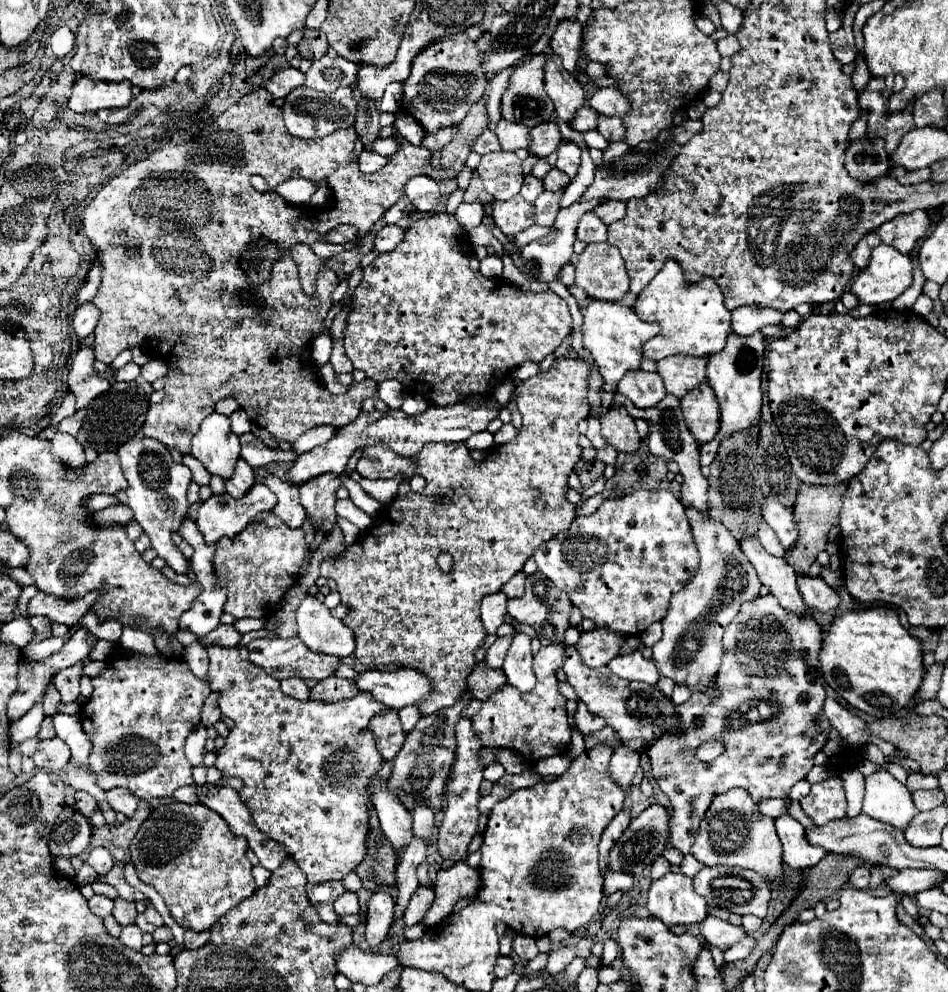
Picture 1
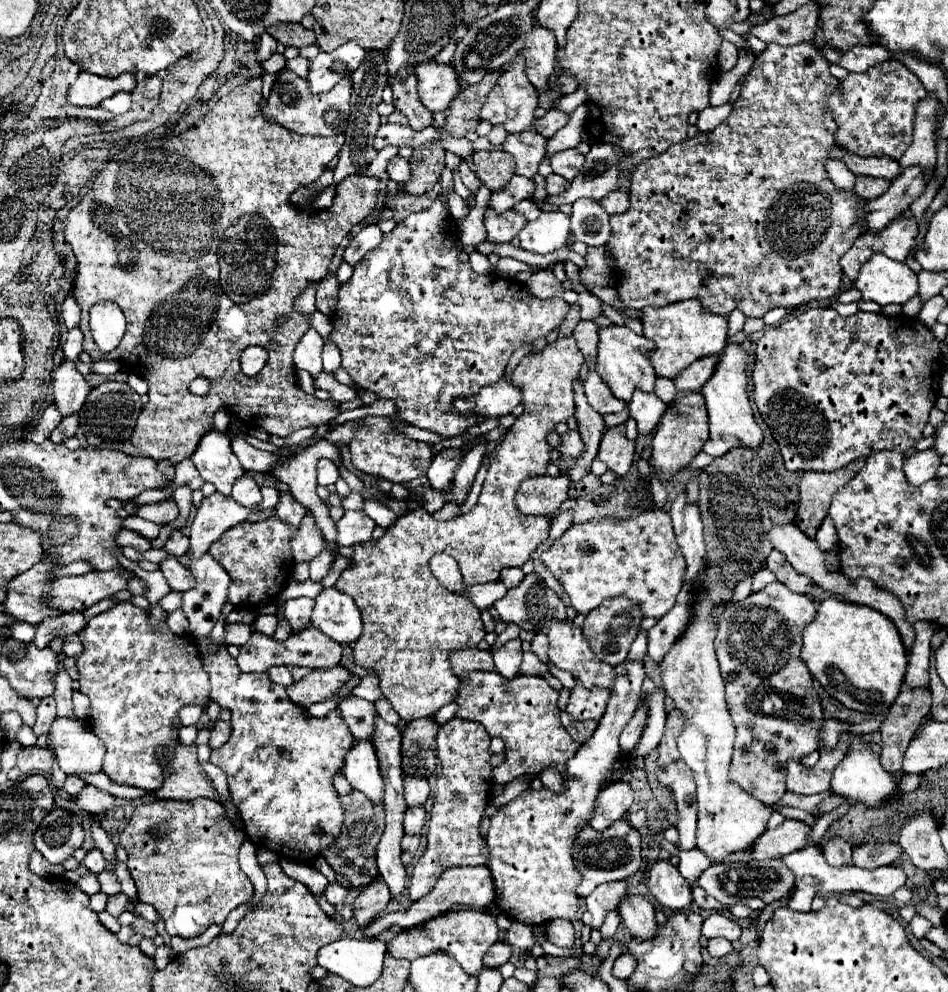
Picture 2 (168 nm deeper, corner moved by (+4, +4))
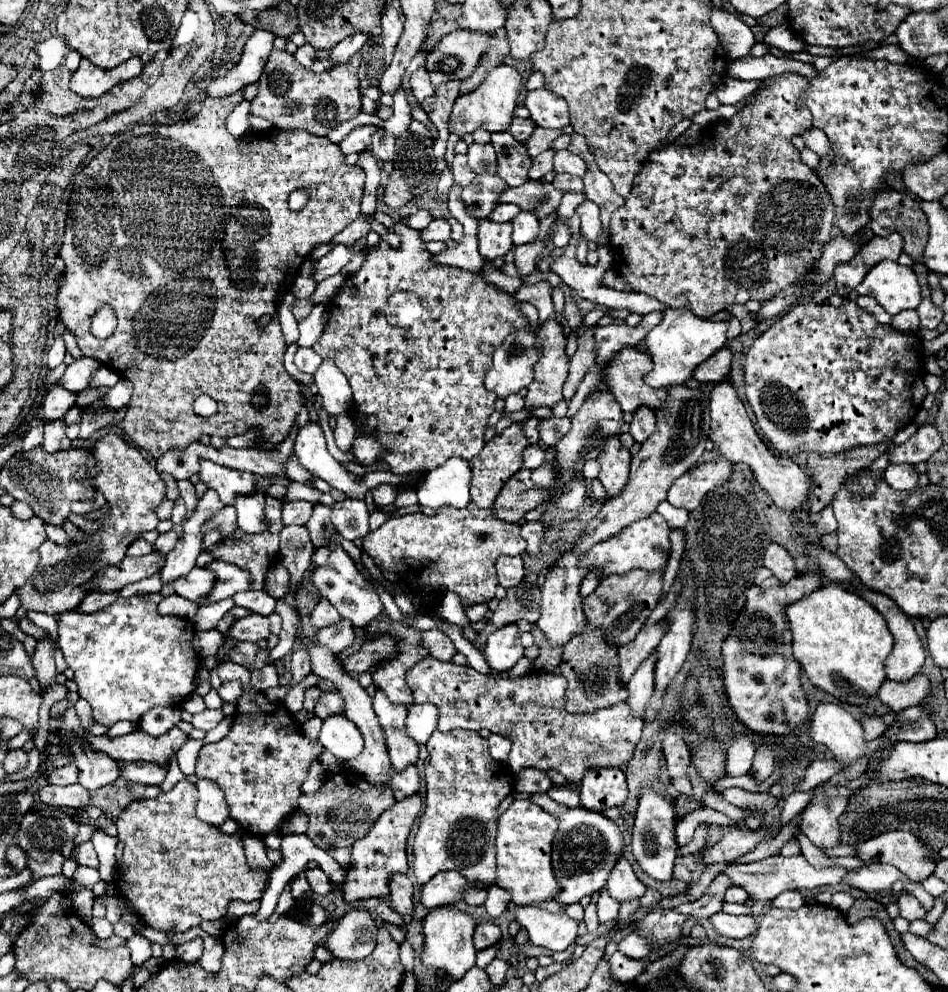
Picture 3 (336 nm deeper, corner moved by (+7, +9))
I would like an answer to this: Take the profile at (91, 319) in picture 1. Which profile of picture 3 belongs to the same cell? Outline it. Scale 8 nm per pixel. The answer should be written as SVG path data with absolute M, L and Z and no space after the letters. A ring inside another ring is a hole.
M55 337L49 353L47 353L47 369L55 369L57 365L63 363L63 357L65 357L65 341L63 337Z

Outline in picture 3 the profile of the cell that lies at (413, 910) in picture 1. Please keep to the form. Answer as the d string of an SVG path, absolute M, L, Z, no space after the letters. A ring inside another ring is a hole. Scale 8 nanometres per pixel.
M435 731L427 743L429 763L425 767L425 811L419 823L419 831L413 843L413 869L421 885L425 885L439 871L457 871L469 883L477 887L491 887L497 881L495 873L495 835L499 815L495 813L499 803L513 791L513 773L507 765L497 763L489 755L487 739L479 737L475 731Z

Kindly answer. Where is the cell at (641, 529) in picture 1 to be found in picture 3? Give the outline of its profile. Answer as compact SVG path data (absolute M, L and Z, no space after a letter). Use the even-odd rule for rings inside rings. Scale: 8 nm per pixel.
M653 513L651 517L629 525L619 535L593 545L593 549L585 555L585 559L581 559L581 563L587 563L593 571L603 569L603 577L611 575L611 573L627 573L631 569L657 571L657 569L663 569L669 559L669 555L665 555L657 549L669 549L669 547L671 547L669 545L669 525L659 513Z

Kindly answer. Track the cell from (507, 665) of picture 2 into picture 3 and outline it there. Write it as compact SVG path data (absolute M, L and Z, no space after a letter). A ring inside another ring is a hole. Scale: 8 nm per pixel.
M511 623L491 633L487 639L487 647L483 649L483 655L493 669L509 671L523 657L519 627Z

